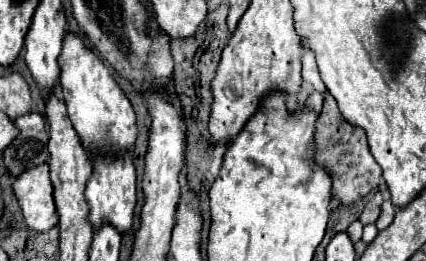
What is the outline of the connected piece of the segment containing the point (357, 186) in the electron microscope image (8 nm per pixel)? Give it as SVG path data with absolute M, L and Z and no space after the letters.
M331 94L325 96L325 104L321 110L319 122L317 122L315 142L317 142L317 150L319 150L319 162L323 162L323 166L327 166L331 170L333 196L337 196L343 204L361 200L373 188L377 188L379 182L383 180L381 166L375 162L375 158L369 152L367 134L343 118L343 114L339 112L337 102L335 102L335 98L331 98Z

